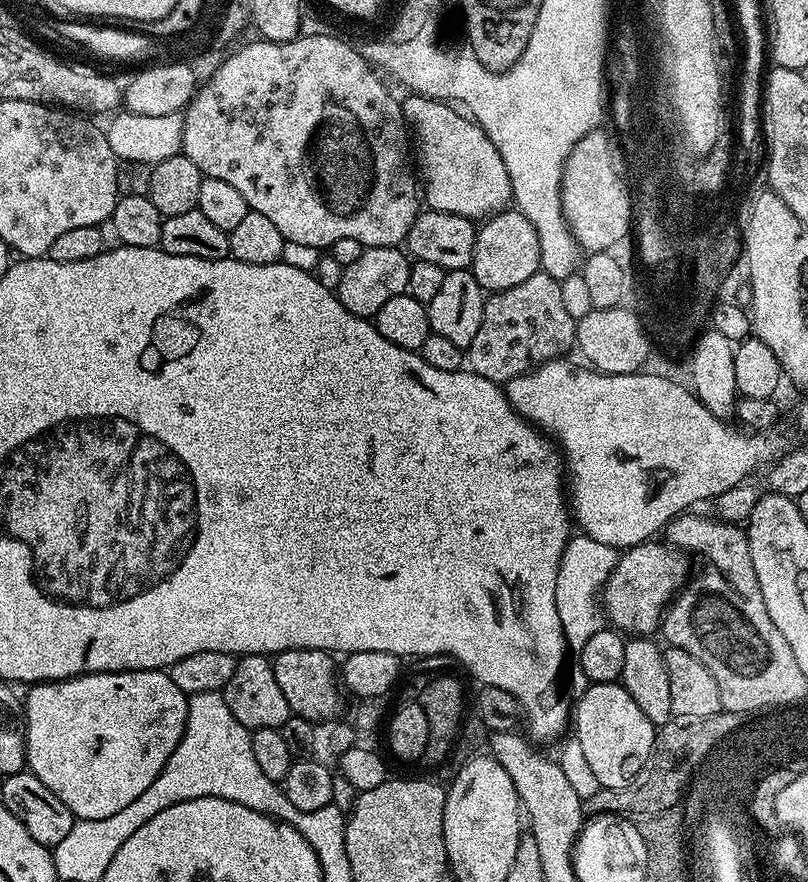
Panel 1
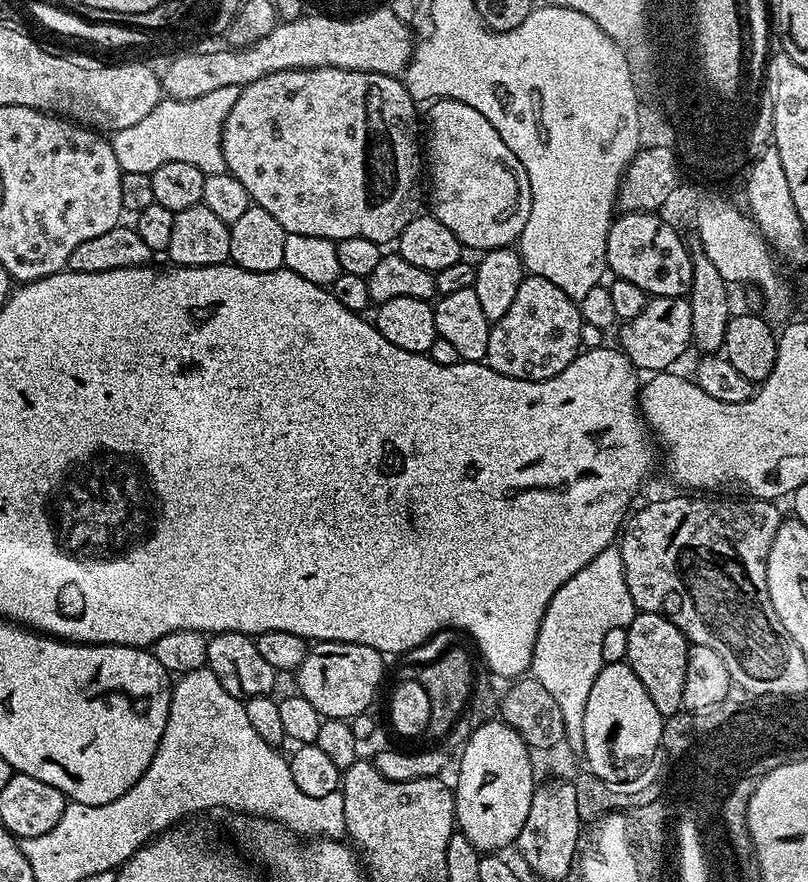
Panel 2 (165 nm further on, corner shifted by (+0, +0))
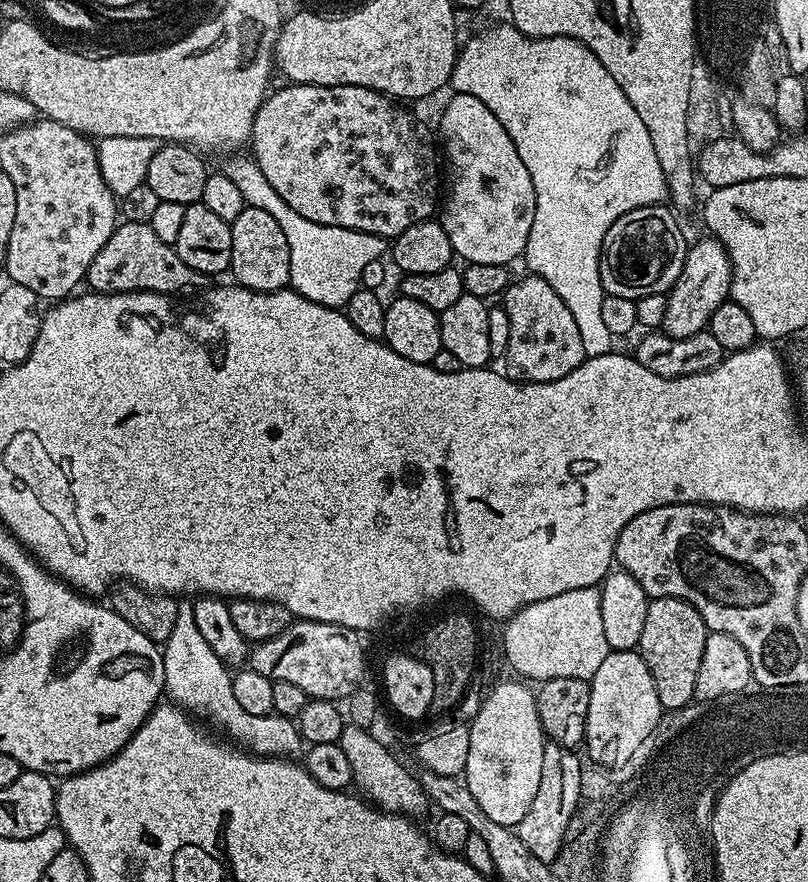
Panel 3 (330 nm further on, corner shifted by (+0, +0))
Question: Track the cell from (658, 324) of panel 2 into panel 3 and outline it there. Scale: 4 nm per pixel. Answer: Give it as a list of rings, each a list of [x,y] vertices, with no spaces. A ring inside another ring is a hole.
[[[708,234],[705,237],[687,249],[681,276],[666,293],[668,306],[663,331],[674,338],[690,338],[705,331],[714,310],[729,299],[732,290],[732,263],[728,251],[715,236]]]

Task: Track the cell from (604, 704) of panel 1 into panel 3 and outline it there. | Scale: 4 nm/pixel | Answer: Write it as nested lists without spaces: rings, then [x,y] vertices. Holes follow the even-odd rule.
[[[609,651],[608,657],[602,661],[602,666],[593,674],[590,681],[590,710],[586,718],[586,756],[603,768],[629,763],[636,752],[647,744],[648,728],[656,724],[656,698],[658,690],[654,690],[654,678],[650,678],[650,670],[641,658],[639,651],[614,652]]]

